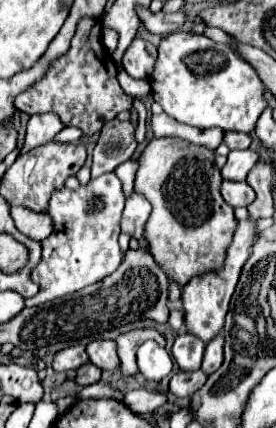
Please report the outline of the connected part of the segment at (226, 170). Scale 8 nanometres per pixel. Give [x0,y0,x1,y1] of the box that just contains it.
[220,150,258,180]

